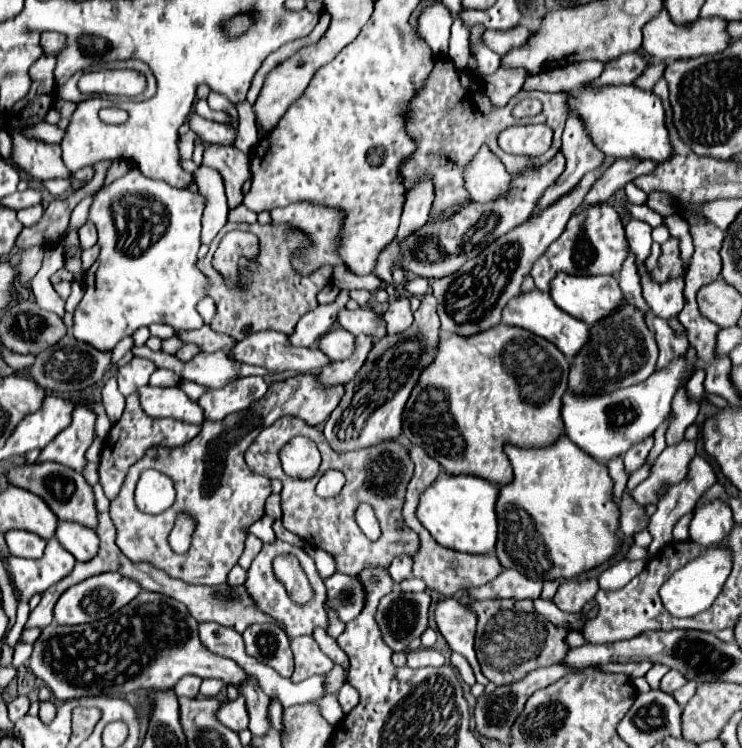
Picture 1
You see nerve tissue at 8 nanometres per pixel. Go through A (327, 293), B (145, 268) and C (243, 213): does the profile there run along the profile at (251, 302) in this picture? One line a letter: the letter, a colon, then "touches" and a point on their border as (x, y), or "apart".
A: touches (319, 291)
B: touches (204, 275)
C: touches (242, 222)

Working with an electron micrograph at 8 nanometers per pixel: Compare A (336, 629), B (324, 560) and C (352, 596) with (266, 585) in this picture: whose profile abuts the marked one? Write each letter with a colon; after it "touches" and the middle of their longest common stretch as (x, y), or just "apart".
A: touches (326, 613)
B: touches (313, 562)
C: touches (325, 587)

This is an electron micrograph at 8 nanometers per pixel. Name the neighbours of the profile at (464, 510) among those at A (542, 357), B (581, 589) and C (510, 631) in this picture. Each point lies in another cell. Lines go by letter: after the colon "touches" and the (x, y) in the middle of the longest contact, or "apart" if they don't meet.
A: touches (472, 475)
B: apart
C: apart

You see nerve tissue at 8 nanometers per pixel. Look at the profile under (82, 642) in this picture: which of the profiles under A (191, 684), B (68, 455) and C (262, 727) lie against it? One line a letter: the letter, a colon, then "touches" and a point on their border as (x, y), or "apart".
A: touches (186, 675)
B: apart
C: touches (242, 682)

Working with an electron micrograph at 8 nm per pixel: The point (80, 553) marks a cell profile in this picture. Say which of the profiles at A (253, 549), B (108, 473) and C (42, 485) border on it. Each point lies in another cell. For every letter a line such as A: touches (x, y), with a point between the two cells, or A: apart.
A: apart
B: apart
C: touches (78, 523)

